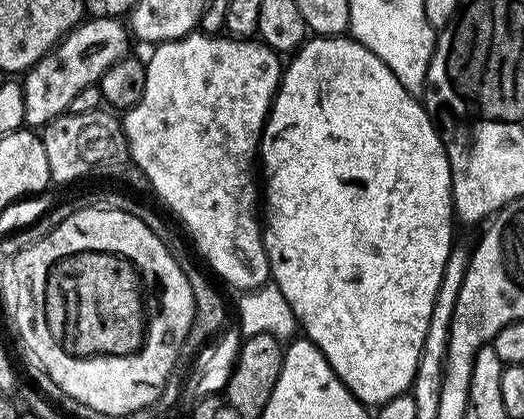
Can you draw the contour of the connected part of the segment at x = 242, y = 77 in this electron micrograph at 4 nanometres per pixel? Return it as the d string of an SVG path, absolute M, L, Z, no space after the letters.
M199 32L187 34L185 38L175 38L169 42L159 43L153 50L156 51L146 58L146 89L142 91L142 100L138 100L138 104L134 104L122 114L122 125L128 141L128 153L131 161L134 166L136 162L137 168L148 177L148 182L156 189L157 196L184 221L183 229L185 231L188 229L192 233L191 241L194 246L194 241L196 241L195 249L198 254L198 249L200 249L201 254L199 257L203 259L206 266L206 261L208 261L207 269L217 279L219 279L218 277L225 278L230 285L237 286L237 291L255 290L256 287L265 285L270 278L268 257L264 251L262 222L258 217L258 151L260 136L264 133L264 123L268 120L268 109L272 106L277 88L280 87L281 55L259 40L249 40L247 37L213 36Z

